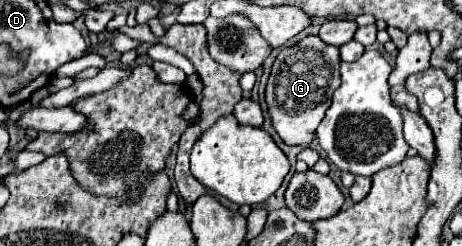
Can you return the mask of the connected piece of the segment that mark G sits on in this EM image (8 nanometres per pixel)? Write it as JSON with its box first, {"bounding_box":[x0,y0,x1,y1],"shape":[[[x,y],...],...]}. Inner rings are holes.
{"bounding_box":[266,37,340,145],"shape":[[[304,37],[294,47],[286,47],[278,53],[272,73],[266,85],[266,103],[272,117],[272,125],[286,145],[310,145],[316,135],[316,127],[324,119],[334,91],[340,87],[340,51],[326,45],[320,37]]]}

